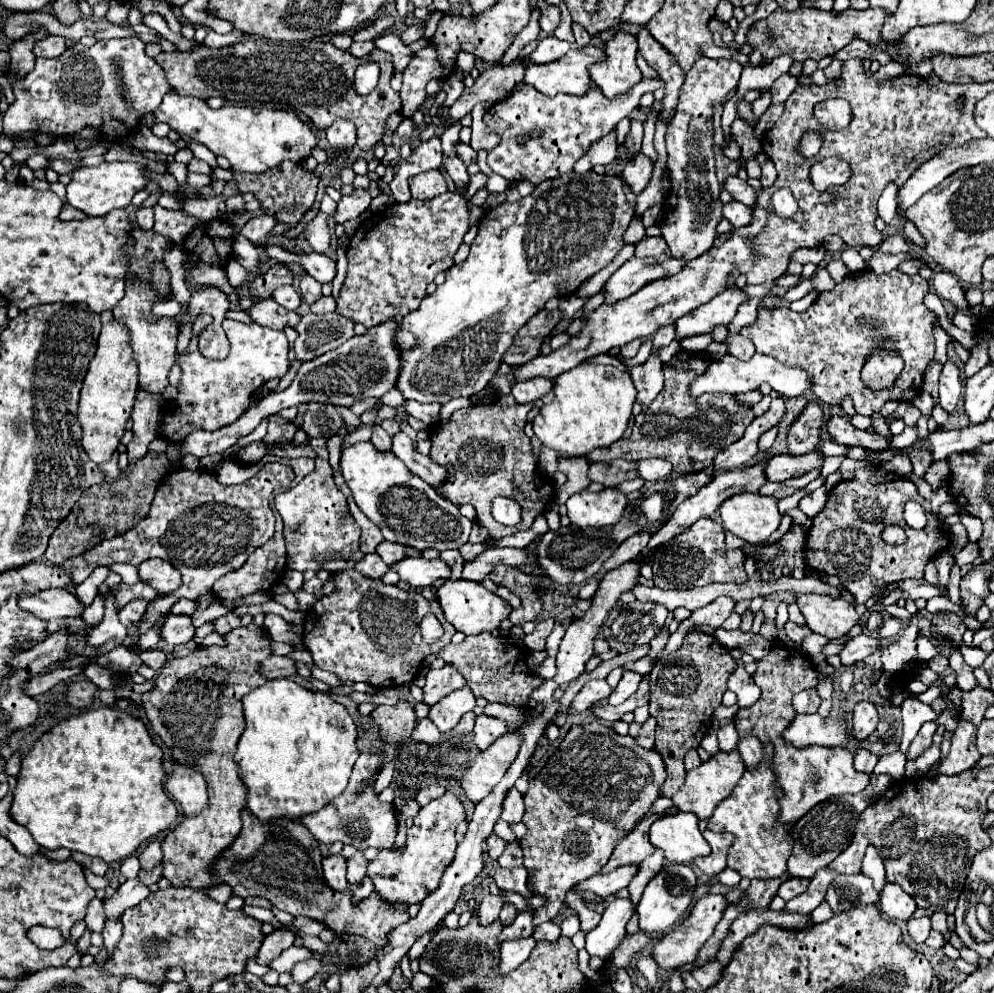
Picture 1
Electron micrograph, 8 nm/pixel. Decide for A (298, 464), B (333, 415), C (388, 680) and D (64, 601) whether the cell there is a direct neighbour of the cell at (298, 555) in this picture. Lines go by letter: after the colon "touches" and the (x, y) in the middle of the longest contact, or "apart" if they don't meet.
A: touches (305, 475)
B: touches (319, 437)
C: touches (342, 570)
D: apart

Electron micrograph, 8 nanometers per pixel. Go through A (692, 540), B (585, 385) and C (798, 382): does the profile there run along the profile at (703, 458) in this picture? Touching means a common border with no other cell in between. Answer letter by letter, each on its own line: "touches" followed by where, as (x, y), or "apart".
A: apart
B: touches (604, 446)
C: touches (708, 392)

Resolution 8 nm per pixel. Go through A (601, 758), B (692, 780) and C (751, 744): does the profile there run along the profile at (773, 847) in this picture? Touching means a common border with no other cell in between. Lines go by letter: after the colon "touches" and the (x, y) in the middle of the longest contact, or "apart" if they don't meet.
A: apart
B: touches (728, 794)
C: touches (760, 760)

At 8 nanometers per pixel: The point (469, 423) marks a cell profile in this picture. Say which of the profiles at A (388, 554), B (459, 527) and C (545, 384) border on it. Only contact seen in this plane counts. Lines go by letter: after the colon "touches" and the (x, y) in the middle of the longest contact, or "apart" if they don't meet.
A: apart
B: touches (448, 499)
C: touches (519, 403)

